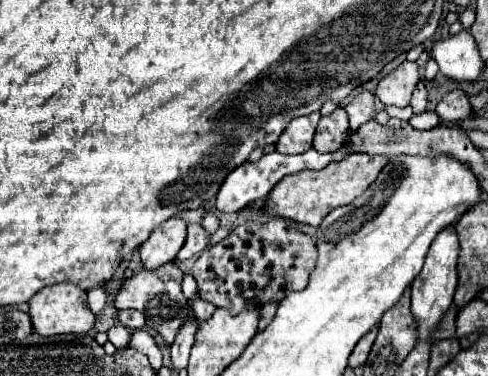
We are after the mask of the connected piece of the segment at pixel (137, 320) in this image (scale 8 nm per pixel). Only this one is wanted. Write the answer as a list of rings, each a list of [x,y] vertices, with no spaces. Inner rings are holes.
[[[119,310],[119,322],[131,330],[139,330],[145,326],[145,316],[137,310]]]

